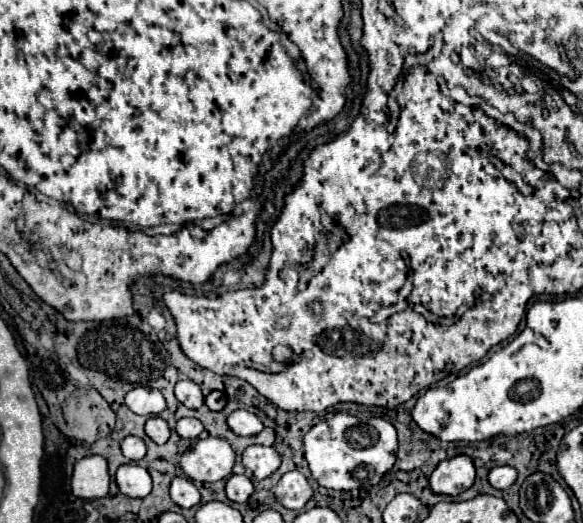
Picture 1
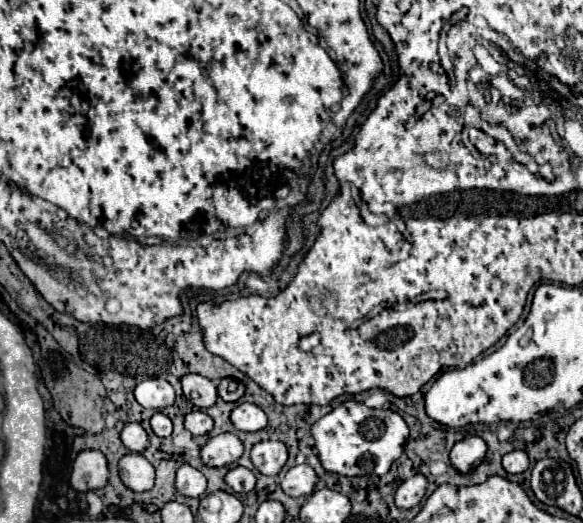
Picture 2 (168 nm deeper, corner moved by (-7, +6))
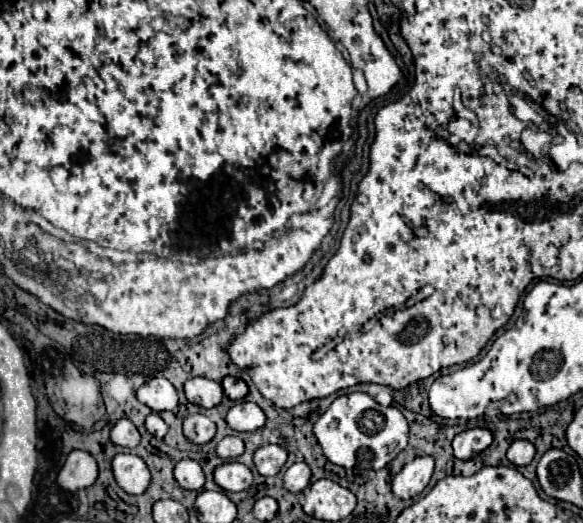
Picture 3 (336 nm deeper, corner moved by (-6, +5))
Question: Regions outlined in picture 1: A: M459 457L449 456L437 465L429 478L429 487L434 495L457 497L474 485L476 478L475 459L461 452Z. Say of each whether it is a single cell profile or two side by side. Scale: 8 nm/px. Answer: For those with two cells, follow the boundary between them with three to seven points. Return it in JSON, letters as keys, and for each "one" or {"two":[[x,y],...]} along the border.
{"A":"one"}

